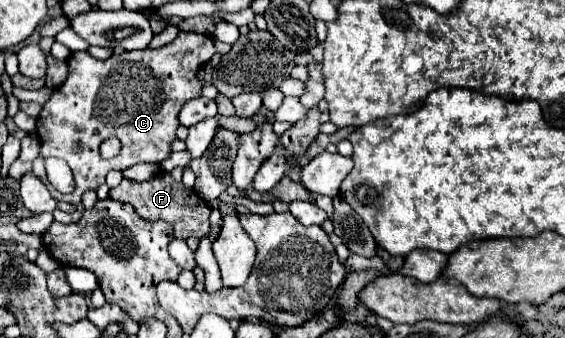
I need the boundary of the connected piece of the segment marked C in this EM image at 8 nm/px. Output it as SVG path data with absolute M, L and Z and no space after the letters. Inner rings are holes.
M179 32L179 36L153 50L115 52L109 60L97 60L89 52L73 52L67 58L69 76L53 90L51 98L39 112L37 138L41 154L33 162L39 180L49 182L43 160L53 156L69 164L75 178L75 192L61 194L45 184L55 200L79 204L87 190L97 190L109 170L125 170L139 162L163 162L171 154L171 142L177 138L179 110L183 102L201 96L201 80L197 72L215 54L215 44L207 34ZM107 136L121 140L121 152L111 160L101 160L99 146Z

